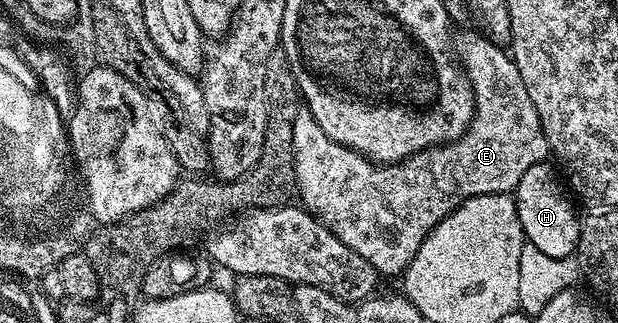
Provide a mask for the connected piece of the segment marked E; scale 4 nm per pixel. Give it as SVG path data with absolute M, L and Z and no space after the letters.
M474 34L459 35L458 38L458 58L462 63L462 69L468 76L468 83L472 85L472 95L476 101L476 111L472 117L472 123L457 142L449 142L442 146L433 146L431 150L424 150L420 154L416 154L412 158L408 158L405 162L394 162L391 164L377 164L363 158L358 152L347 150L344 146L339 146L334 140L330 140L330 136L326 136L326 132L322 132L322 128L318 128L318 124L307 112L301 112L294 120L294 168L296 169L296 185L298 187L298 198L302 203L303 209L308 213L316 215L324 226L334 236L338 236L338 240L342 244L346 244L346 248L354 248L354 252L358 252L358 256L362 256L376 270L377 275L396 274L403 275L404 269L407 268L414 260L414 256L418 252L418 248L422 248L422 244L426 240L426 236L432 231L436 225L442 221L448 214L453 214L458 207L466 200L470 200L474 196L486 196L487 194L507 194L515 191L522 176L531 165L544 162L549 157L548 141L542 132L542 124L538 120L538 112L534 108L534 104L530 100L530 96L526 92L526 84L522 80L522 76L518 72L516 63L499 45L489 42L484 36L479 38Z

